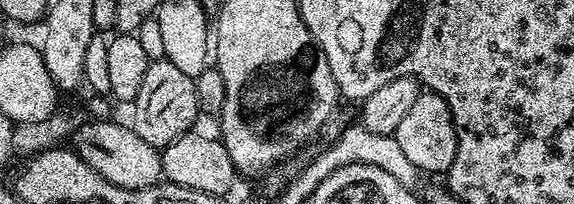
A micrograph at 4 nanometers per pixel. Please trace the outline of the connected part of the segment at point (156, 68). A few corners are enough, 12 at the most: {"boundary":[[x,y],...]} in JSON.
{"boundary":[[153,59],[130,126],[163,149],[201,114],[196,80]]}

